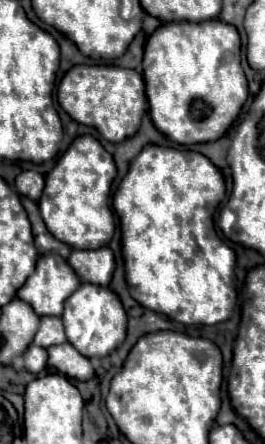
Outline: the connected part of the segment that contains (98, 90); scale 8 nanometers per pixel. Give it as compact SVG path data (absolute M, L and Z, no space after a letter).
M77 65L69 69L59 83L57 101L71 119L95 127L99 135L111 143L121 143L127 137L133 137L147 109L143 77L133 69L111 65Z

